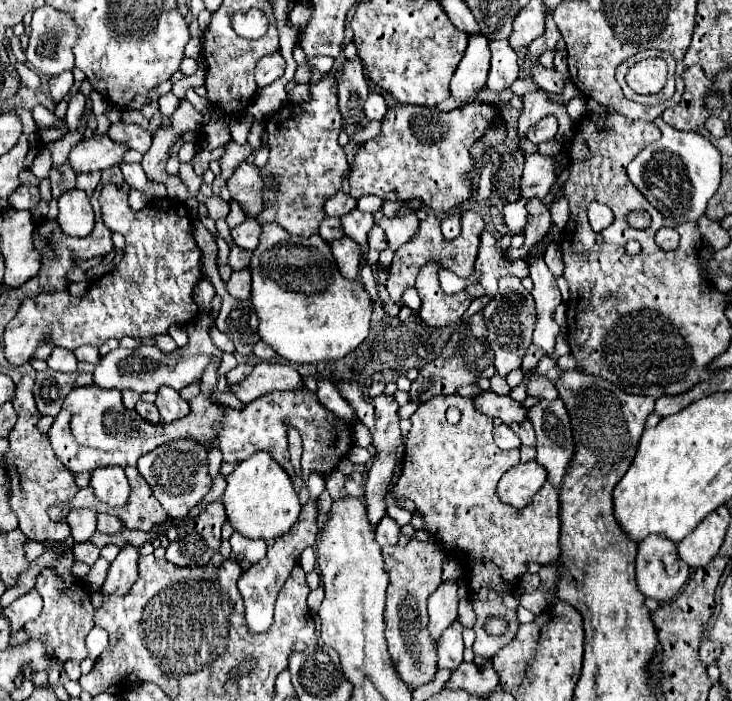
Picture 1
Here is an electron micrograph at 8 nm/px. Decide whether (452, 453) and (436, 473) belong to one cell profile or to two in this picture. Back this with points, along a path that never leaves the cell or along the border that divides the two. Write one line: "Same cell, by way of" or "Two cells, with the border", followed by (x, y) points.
Same cell, by way of (453, 468)

